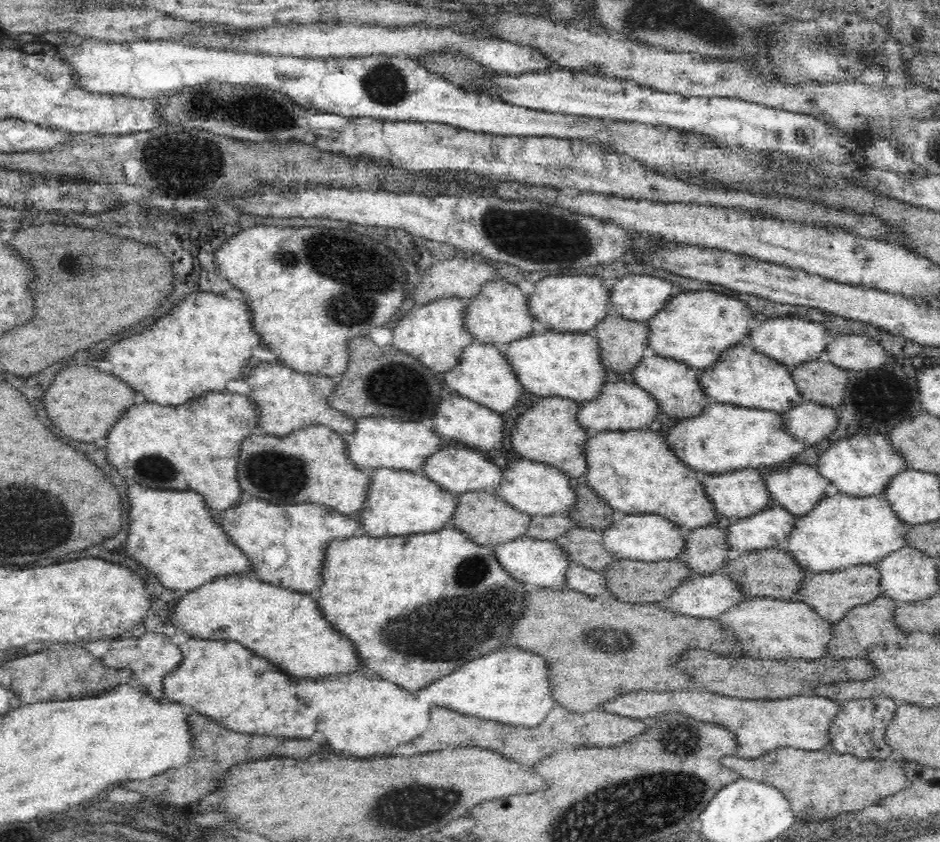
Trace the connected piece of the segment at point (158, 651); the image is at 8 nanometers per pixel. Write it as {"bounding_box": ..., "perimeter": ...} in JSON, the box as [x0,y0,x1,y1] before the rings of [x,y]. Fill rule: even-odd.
{"bounding_box":[102,630,182,700],"perimeter":[[[140,630],[136,634],[126,636],[126,638],[118,638],[116,642],[112,642],[110,646],[110,652],[102,658],[102,662],[108,666],[108,668],[114,668],[114,670],[130,670],[134,673],[134,676],[138,678],[142,690],[148,690],[148,694],[152,698],[158,698],[158,700],[164,700],[166,698],[163,690],[163,680],[168,672],[172,672],[180,662],[182,662],[182,654],[180,654],[180,648],[163,634],[157,632],[148,632],[146,634]],[[144,656],[148,656],[148,660],[152,662],[152,670],[144,670]]]}

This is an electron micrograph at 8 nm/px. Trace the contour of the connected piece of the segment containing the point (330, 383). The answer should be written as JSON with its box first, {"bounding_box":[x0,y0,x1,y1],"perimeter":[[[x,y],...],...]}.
{"bounding_box":[246,361,356,441],"perimeter":[[[262,361],[257,368],[251,370],[246,378],[252,389],[252,394],[248,398],[254,403],[256,413],[259,414],[257,427],[259,432],[266,435],[284,436],[300,428],[321,426],[330,428],[337,435],[340,435],[344,441],[348,440],[351,433],[354,432],[356,420],[328,404],[328,396],[335,390],[337,385],[335,379],[324,375],[307,375],[306,373],[296,372],[290,367],[280,364],[280,362],[269,364]]]}

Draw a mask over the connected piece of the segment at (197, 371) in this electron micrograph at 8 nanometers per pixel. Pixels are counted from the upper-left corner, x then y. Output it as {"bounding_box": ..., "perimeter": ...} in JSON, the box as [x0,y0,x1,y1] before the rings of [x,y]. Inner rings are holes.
{"bounding_box":[106,292,262,404],"perimeter":[[[194,292],[140,336],[108,348],[106,360],[112,364],[112,374],[144,394],[148,402],[184,404],[206,392],[222,392],[229,381],[241,376],[252,352],[262,347],[254,328],[250,328],[250,313],[240,299]]]}

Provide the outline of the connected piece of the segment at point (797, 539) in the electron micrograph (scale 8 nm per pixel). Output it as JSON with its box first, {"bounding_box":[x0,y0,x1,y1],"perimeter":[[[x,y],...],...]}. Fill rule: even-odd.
{"bounding_box":[786,493,909,575],"perimeter":[[[836,493],[833,496],[820,497],[810,512],[804,516],[796,516],[790,532],[786,534],[788,553],[794,557],[794,562],[810,575],[816,575],[830,570],[848,568],[856,564],[872,564],[882,560],[905,545],[905,536],[909,526],[898,518],[892,507],[882,496],[850,496]]]}

